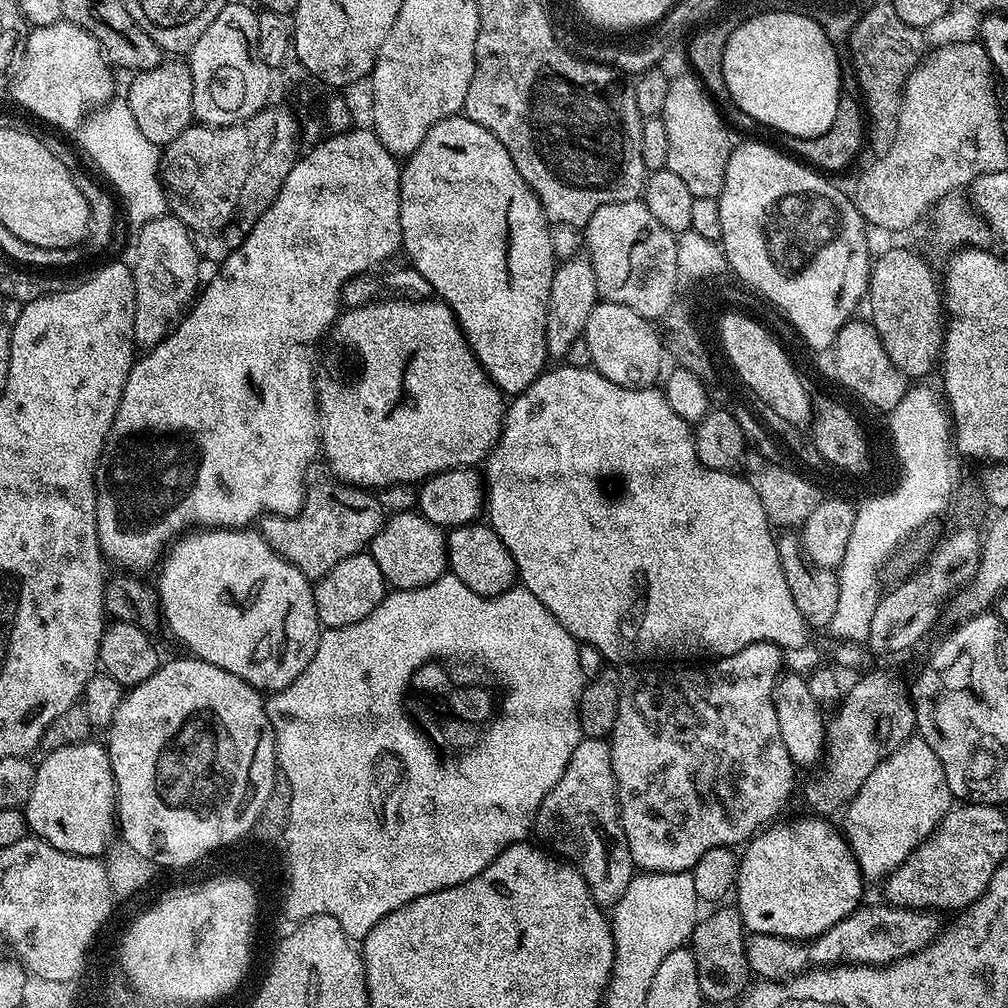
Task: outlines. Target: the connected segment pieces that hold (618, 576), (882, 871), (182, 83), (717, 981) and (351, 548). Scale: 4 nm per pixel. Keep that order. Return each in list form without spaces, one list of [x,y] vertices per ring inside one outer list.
[[[561,366],[561,368],[551,368],[549,367],[541,372],[540,377],[525,392],[519,392],[507,405],[504,413],[504,429],[500,431],[498,442],[492,447],[492,452],[488,455],[488,459],[482,468],[482,476],[486,481],[487,523],[498,534],[498,538],[502,538],[502,542],[510,550],[510,554],[516,563],[518,580],[522,587],[530,590],[530,594],[534,594],[534,598],[538,598],[538,602],[542,602],[542,606],[546,606],[546,610],[550,610],[550,614],[554,614],[554,618],[558,618],[558,622],[562,622],[562,626],[577,642],[594,646],[604,655],[605,661],[616,666],[628,664],[631,660],[638,659],[639,656],[708,656],[704,658],[719,658],[734,654],[748,644],[757,644],[763,640],[778,645],[781,650],[787,650],[790,647],[805,647],[809,643],[810,629],[807,622],[802,618],[802,614],[798,614],[798,606],[794,604],[794,594],[790,594],[790,586],[786,586],[786,574],[782,574],[782,562],[778,558],[774,528],[768,522],[766,510],[762,510],[762,502],[758,502],[758,494],[754,494],[754,486],[747,484],[743,475],[733,474],[731,471],[710,469],[699,460],[693,429],[682,418],[678,418],[678,414],[674,414],[670,402],[666,402],[663,391],[659,387],[623,388],[607,380],[593,367],[569,368]]]
[[[913,734],[894,754],[874,766],[874,774],[862,782],[862,790],[858,790],[843,813],[842,831],[865,881],[887,878],[934,831],[953,804],[938,754],[930,750],[922,737]]]
[[[168,58],[150,70],[135,73],[131,78],[126,102],[130,106],[130,114],[134,114],[134,122],[138,122],[138,130],[146,134],[151,144],[163,146],[174,142],[174,138],[178,138],[178,134],[189,128],[194,120],[194,82],[187,63],[180,58]]]
[[[716,906],[712,913],[708,917],[697,919],[696,929],[692,931],[692,939],[690,941],[690,947],[694,958],[696,959],[696,965],[698,966],[698,986],[700,987],[701,997],[705,1001],[708,1000],[712,1004],[724,1004],[727,1000],[732,1002],[739,1001],[740,997],[744,995],[746,989],[749,987],[750,969],[748,967],[748,945],[746,943],[746,929],[739,911],[735,907],[729,906],[729,908],[720,908],[724,906]]]
[[[329,478],[307,489],[304,506],[297,516],[265,514],[258,521],[258,531],[281,558],[315,582],[330,574],[338,562],[365,551],[378,530],[382,530],[385,519],[384,508],[371,491]]]

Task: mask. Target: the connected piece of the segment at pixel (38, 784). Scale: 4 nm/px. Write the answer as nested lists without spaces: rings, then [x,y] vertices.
[[[89,742],[51,749],[44,761],[35,765],[33,789],[22,815],[31,835],[50,842],[63,852],[75,856],[103,857],[112,832],[118,828],[116,783],[107,747]]]

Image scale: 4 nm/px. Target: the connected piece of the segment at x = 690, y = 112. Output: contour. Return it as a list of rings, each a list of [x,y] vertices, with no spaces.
[[[673,75],[668,81],[666,106],[662,106],[659,117],[664,120],[669,142],[667,167],[690,189],[692,196],[717,198],[726,178],[726,164],[734,147],[734,139],[728,133],[729,125],[707,88],[695,75]]]

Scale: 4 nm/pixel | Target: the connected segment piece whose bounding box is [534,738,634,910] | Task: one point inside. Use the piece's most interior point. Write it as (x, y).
(581, 817)

